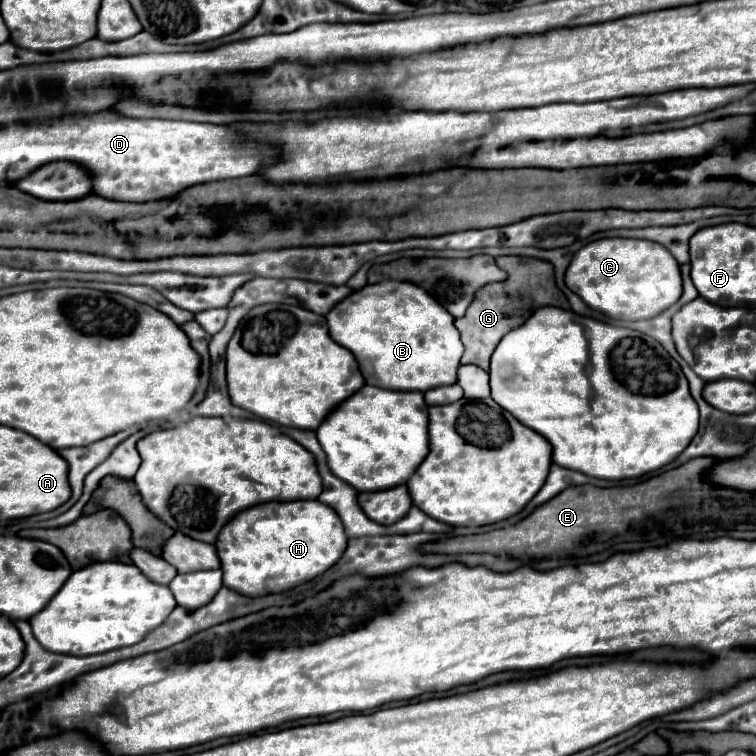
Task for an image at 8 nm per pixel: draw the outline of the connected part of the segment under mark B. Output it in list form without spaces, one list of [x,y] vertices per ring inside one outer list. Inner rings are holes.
[[[380,281],[376,285],[364,285],[358,291],[352,291],[338,307],[334,307],[328,315],[328,329],[336,343],[350,349],[356,357],[360,371],[368,385],[394,389],[394,391],[428,391],[430,387],[450,385],[456,381],[456,371],[460,367],[462,357],[462,341],[460,333],[454,325],[454,317],[420,285],[408,281]]]

